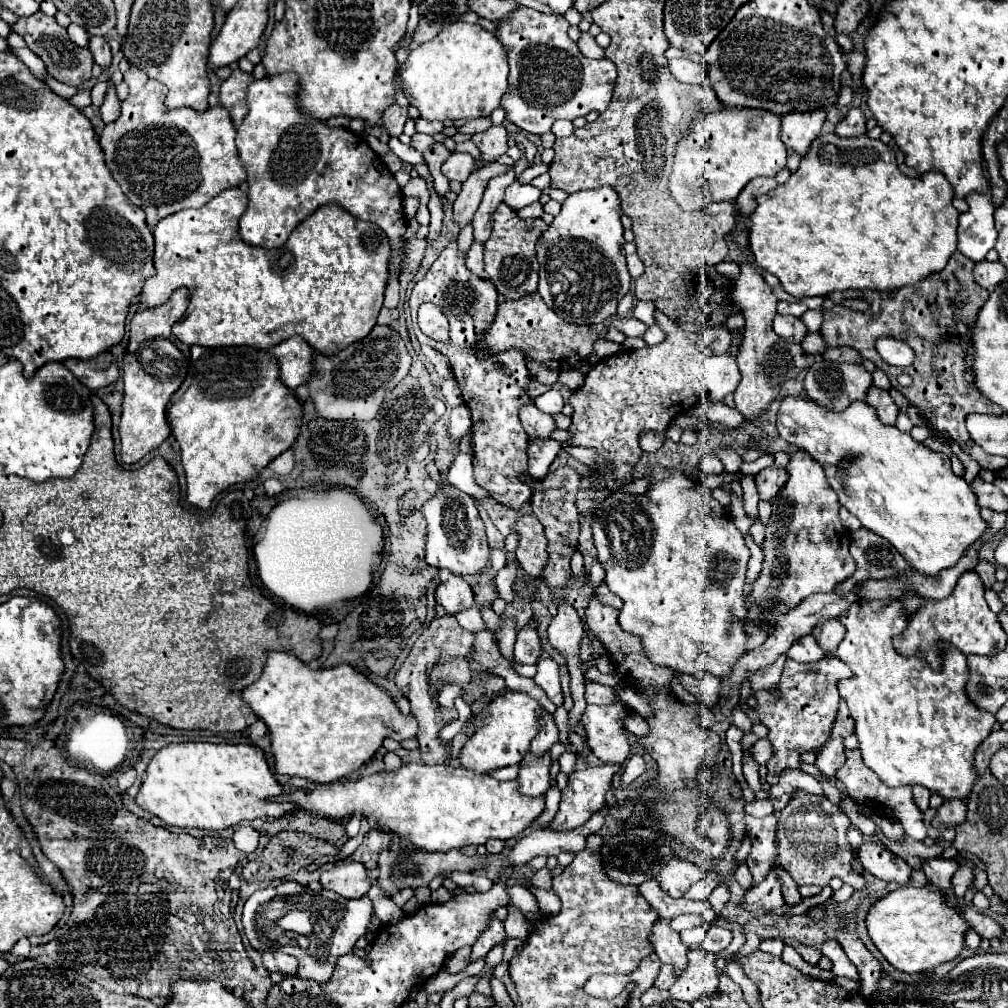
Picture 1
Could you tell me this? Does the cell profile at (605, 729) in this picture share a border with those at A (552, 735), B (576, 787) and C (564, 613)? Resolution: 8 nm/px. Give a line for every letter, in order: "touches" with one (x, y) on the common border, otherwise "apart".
A: apart
B: touches (612, 764)
C: touches (583, 712)

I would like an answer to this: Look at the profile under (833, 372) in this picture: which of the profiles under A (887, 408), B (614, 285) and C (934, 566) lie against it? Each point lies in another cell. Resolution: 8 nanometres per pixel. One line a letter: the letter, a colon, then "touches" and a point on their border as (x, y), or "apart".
A: touches (867, 392)
B: apart
C: touches (833, 410)

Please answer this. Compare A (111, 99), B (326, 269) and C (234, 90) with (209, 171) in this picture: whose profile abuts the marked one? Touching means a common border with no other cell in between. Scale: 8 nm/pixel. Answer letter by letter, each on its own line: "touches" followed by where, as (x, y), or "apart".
A: touches (118, 115)
B: touches (195, 207)
C: touches (229, 114)

